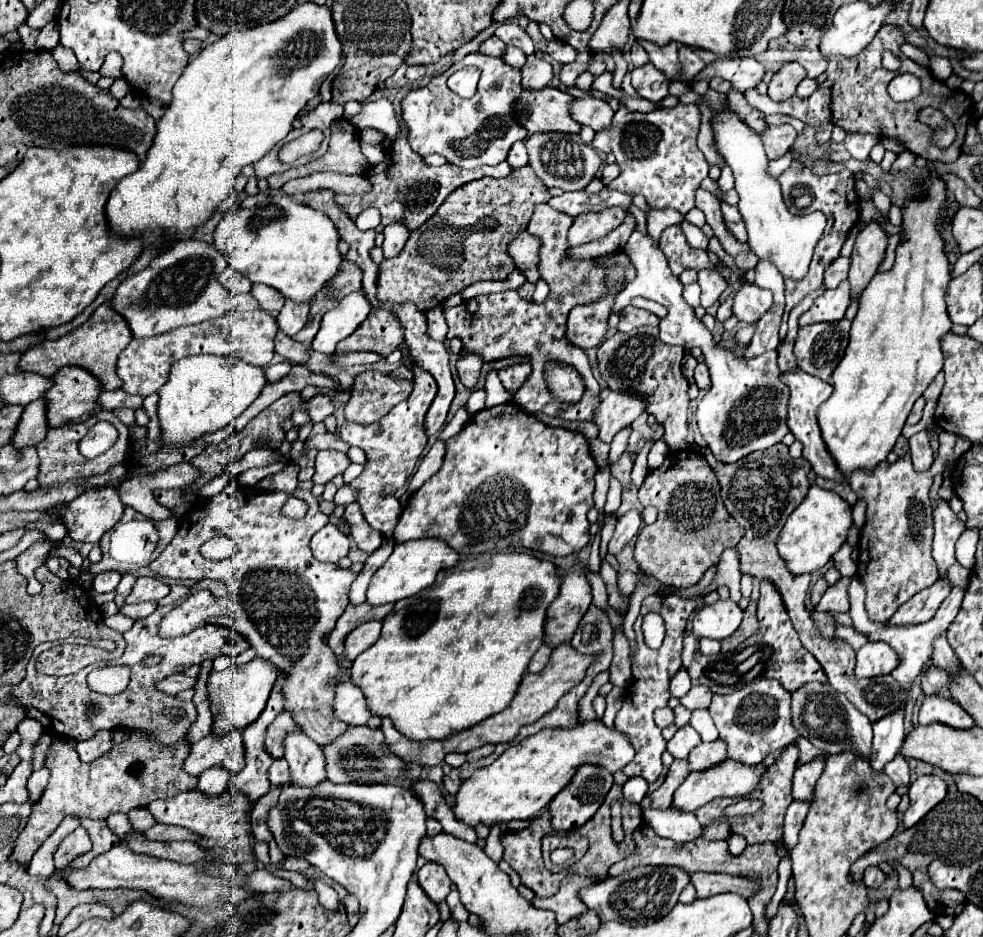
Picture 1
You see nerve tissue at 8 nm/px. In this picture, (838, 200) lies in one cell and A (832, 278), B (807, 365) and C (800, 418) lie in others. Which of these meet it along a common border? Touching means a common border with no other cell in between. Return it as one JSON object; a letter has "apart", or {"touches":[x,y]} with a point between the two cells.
{"A":{"touches":[827,266]},"B":{"touches":[795,356]},"C":{"touches":[789,370]}}

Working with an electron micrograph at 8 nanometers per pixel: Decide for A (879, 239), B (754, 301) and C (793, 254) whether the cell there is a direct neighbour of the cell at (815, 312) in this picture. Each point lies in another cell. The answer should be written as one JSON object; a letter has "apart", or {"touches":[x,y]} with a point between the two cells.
{"A":{"touches":[849,289]},"B":"apart","C":"apart"}

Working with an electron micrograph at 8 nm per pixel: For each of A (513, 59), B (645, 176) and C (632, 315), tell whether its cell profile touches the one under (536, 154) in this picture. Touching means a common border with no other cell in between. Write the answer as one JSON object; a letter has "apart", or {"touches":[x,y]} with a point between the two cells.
{"A":"apart","B":{"touches":[596,149]},"C":"apart"}

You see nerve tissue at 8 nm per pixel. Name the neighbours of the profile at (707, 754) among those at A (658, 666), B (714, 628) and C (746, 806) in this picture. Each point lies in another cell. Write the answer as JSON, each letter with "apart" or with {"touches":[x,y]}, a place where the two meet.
{"A":"apart","B":"apart","C":"apart"}

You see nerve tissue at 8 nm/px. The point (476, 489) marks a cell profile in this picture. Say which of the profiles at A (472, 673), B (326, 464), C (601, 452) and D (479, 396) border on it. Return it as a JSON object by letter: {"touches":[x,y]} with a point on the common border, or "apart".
{"A":{"touches":[492,552]},"B":"apart","C":{"touches":[591,454]},"D":{"touches":[477,411]}}

